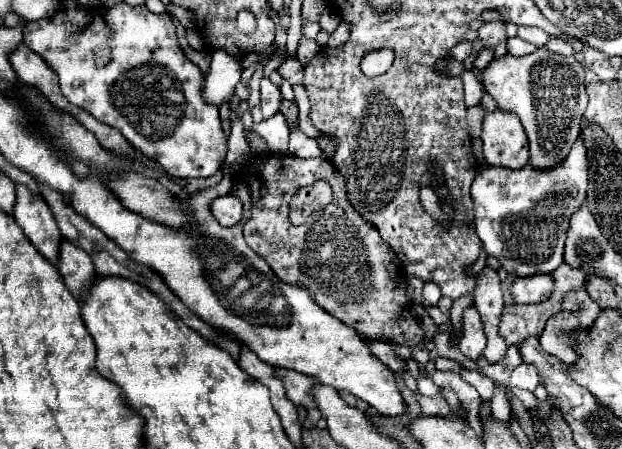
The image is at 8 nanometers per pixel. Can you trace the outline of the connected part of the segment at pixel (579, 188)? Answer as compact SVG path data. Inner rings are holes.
M581 137L571 145L567 159L549 169L537 169L529 163L521 169L491 165L479 167L471 185L471 199L475 211L475 231L483 241L487 255L499 259L509 275L529 277L553 273L563 263L569 219L585 203L587 185L589 159ZM537 245L549 245L549 255L539 253Z

